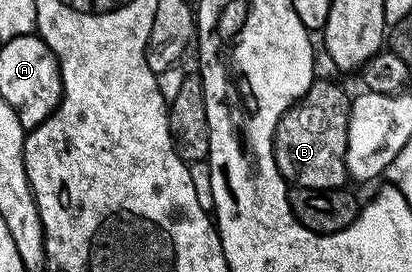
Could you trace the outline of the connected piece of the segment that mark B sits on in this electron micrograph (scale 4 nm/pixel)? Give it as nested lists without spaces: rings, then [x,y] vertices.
[[[311,81],[308,92],[294,103],[274,129],[274,162],[287,183],[313,190],[337,190],[348,182],[346,141],[351,95],[334,82]]]

